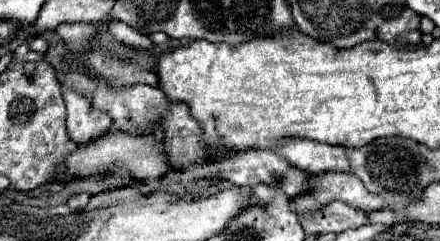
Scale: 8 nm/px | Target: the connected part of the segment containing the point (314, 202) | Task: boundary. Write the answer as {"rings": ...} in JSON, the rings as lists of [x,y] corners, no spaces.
{"rings":[[[323,172],[309,178],[309,192],[299,196],[297,200],[291,200],[291,208],[301,212],[311,212],[321,208],[329,200],[343,200],[353,208],[359,210],[385,210],[385,202],[367,192],[361,180],[355,174],[343,174],[343,172]]]}

